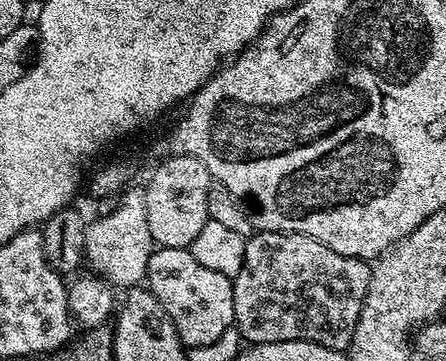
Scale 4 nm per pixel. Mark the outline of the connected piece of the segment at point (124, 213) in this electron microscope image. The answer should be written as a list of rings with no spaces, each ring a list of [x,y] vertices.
[[[142,187],[131,188],[118,197],[118,204],[111,214],[96,215],[85,230],[85,250],[83,255],[86,263],[91,263],[90,271],[106,280],[108,284],[119,290],[126,290],[142,285],[147,279],[147,267],[150,256],[156,247],[155,239],[149,234],[149,218],[145,214],[145,191]]]

